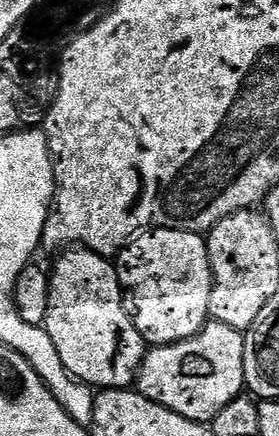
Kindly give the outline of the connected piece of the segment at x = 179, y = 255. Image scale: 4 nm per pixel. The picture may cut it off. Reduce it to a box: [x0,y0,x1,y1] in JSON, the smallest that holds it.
[114,227,212,347]

